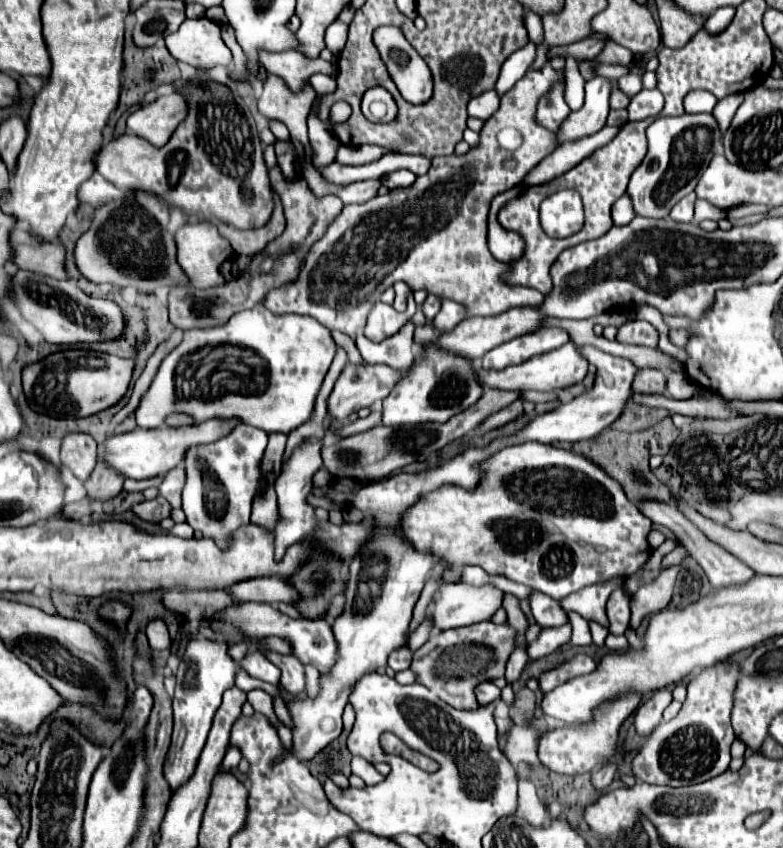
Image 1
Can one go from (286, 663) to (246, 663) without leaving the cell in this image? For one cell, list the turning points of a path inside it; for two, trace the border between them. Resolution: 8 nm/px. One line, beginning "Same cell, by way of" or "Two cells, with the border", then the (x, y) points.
Two cells, with the border (263, 651), (264, 655), (273, 664), (275, 664), (277, 668), (281, 669), (279, 686)

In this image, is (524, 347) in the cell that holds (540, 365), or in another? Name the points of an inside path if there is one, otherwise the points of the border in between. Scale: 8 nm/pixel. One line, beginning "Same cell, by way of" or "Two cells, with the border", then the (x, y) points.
Two cells, with the border (480, 366), (485, 370), (501, 371), (505, 368), (522, 364), (535, 356), (559, 349), (563, 344), (566, 344), (567, 338)

